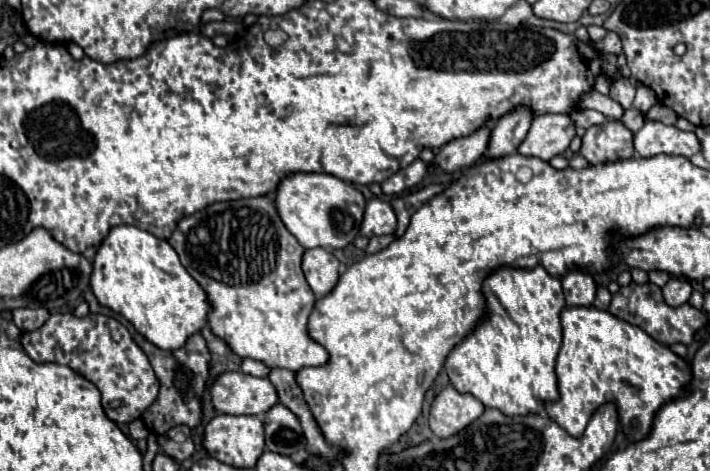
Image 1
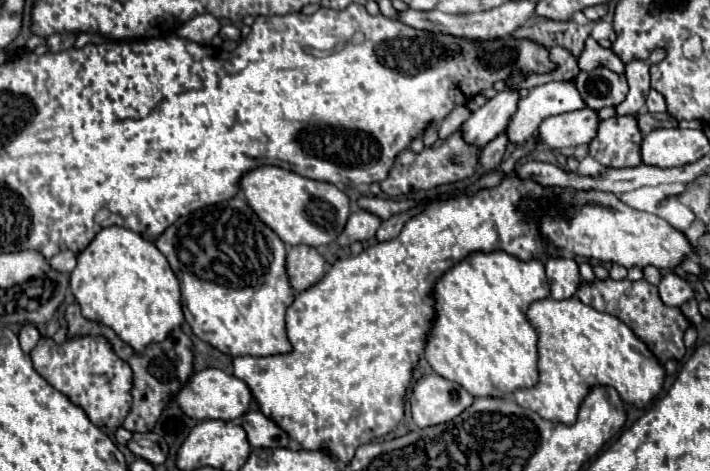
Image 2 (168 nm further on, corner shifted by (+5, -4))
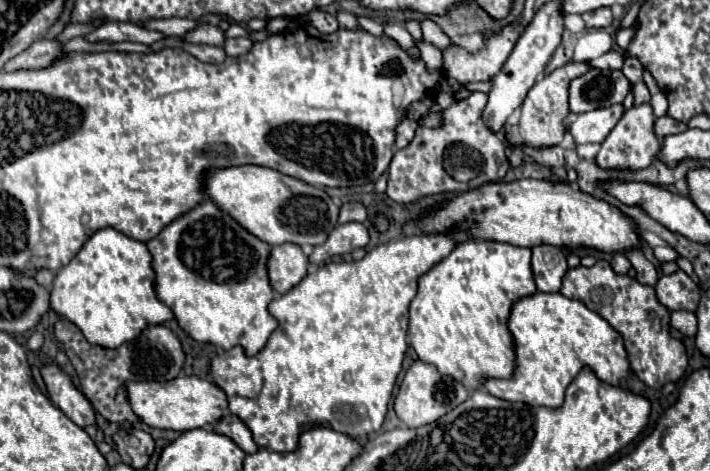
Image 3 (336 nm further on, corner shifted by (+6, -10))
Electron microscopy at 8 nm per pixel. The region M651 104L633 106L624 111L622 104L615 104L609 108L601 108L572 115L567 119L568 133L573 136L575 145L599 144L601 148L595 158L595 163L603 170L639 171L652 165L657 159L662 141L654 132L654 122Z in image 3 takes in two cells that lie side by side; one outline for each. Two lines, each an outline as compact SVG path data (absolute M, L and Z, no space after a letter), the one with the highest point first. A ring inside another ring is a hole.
M650 103L640 106L634 105L630 110L624 111L609 136L601 143L599 154L594 160L597 166L603 170L639 171L652 165L657 159L662 144L662 141L657 138L656 132L654 132L655 120L656 116L653 115Z
M615 104L609 108L573 114L567 119L568 133L573 136L576 146L602 143L623 113L622 104Z

